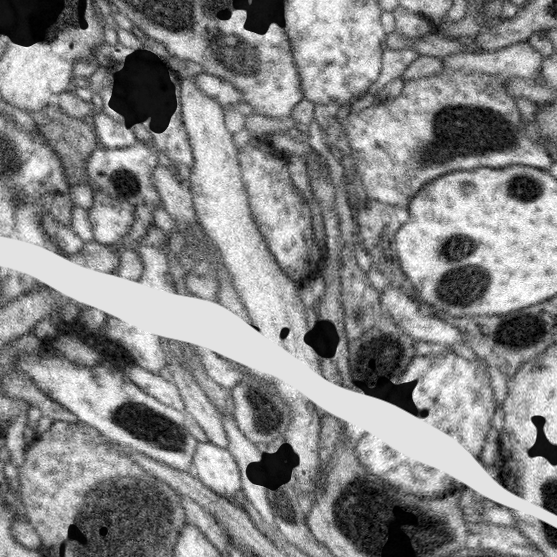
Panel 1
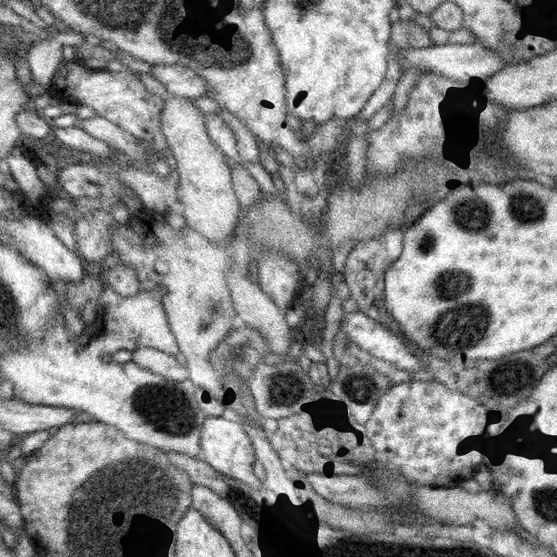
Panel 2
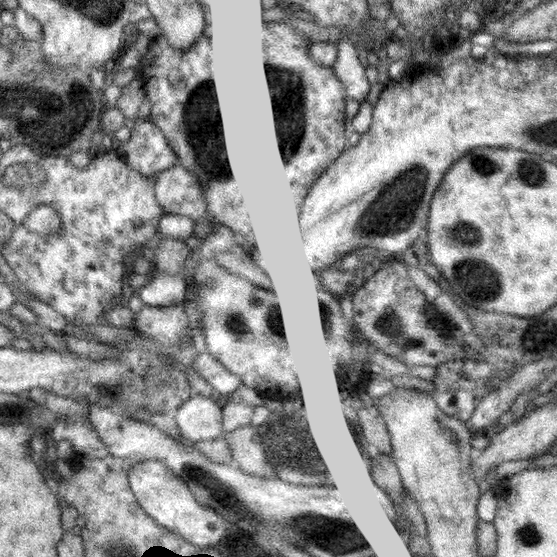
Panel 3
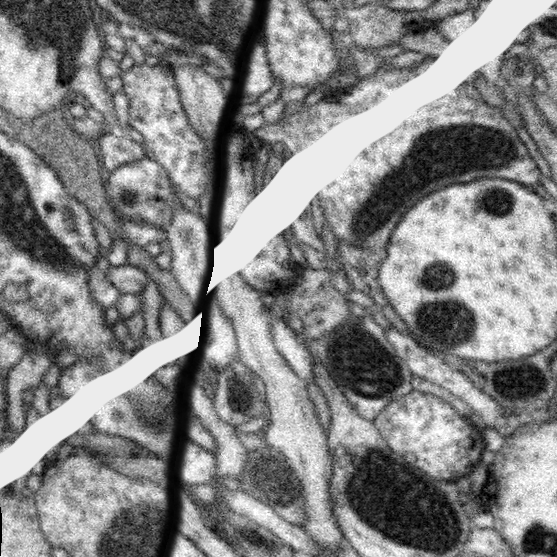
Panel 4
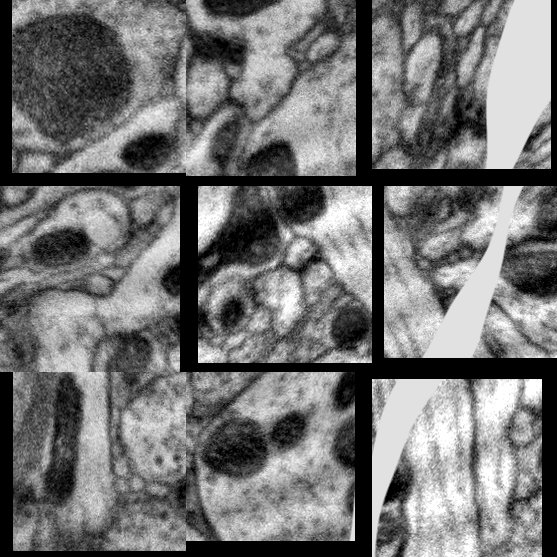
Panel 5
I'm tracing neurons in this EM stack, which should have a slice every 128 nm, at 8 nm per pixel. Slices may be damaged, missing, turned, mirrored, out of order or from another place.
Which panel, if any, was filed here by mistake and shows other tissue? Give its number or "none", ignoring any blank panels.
none

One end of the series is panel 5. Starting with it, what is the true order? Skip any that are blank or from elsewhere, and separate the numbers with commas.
5, 2, 1, 4, 3

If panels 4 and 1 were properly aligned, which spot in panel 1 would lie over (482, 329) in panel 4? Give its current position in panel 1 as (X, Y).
(489, 285)

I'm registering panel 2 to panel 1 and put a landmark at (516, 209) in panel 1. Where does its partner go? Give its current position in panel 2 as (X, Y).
(517, 235)

